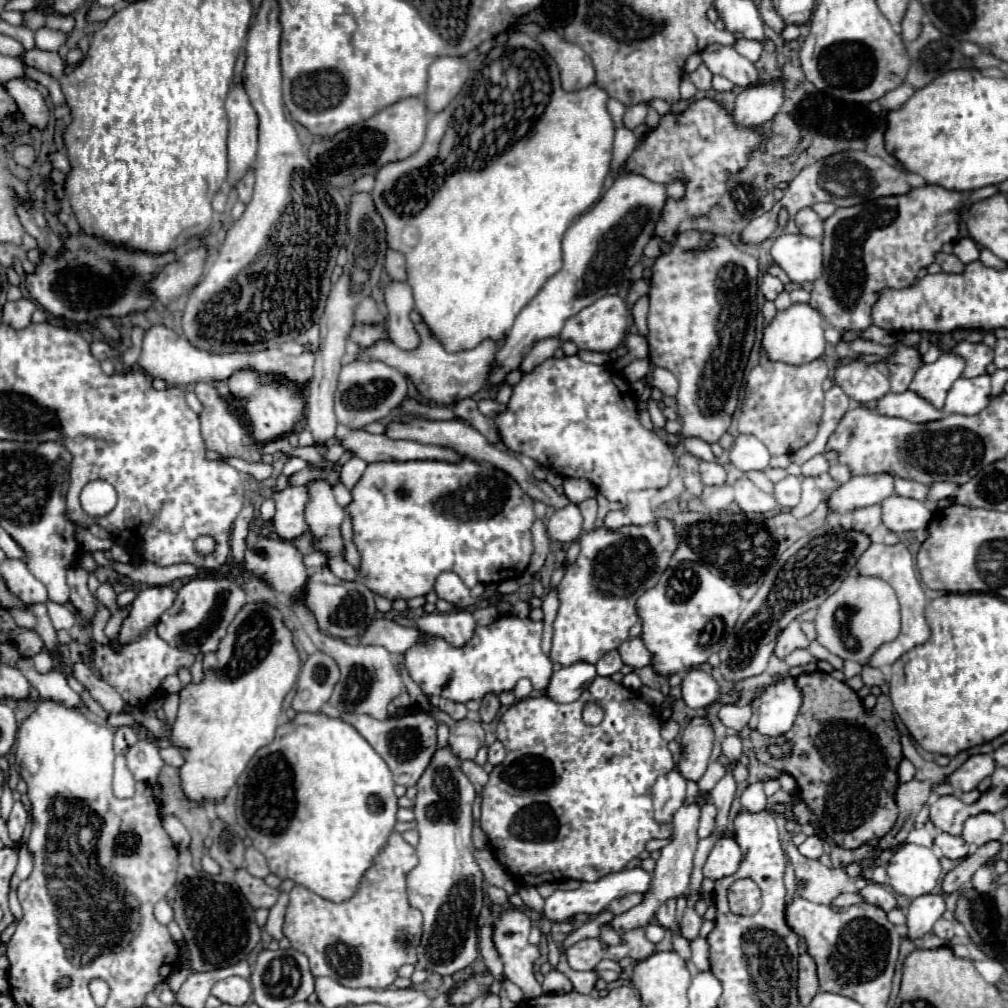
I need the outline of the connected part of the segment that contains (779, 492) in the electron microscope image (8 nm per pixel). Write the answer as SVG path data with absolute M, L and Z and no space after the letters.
M786 476L774 486L774 498L784 508L794 508L800 502L800 478Z

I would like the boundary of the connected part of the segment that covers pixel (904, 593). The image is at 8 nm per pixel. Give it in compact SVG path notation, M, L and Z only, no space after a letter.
M898 542L894 546L886 546L886 544L870 544L870 548L860 556L858 560L858 572L864 574L864 576L878 576L882 580L886 580L888 584L894 586L896 590L896 596L900 600L900 610L902 610L902 632L896 640L884 644L878 648L878 652L870 658L870 666L876 666L876 668L882 668L882 666L890 666L894 664L902 654L910 652L914 646L920 646L928 640L930 636L930 628L928 628L928 622L924 618L924 610L926 610L926 596L924 596L924 590L922 590L922 584L916 576L916 564L914 564L914 556L910 554L908 546Z

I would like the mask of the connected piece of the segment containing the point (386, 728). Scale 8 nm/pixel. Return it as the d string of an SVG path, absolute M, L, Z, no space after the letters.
M418 708L408 710L402 716L392 716L386 720L376 720L368 714L342 714L340 716L344 722L354 726L366 742L384 758L388 768L394 774L394 782L402 786L416 786L416 782L422 778L424 770L428 768L428 762L432 762L432 754L438 750L438 740L436 740L436 722L434 718Z

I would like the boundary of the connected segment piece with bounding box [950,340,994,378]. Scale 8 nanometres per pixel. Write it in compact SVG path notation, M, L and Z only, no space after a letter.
M958 342L950 352L958 354L960 358L964 358L966 362L966 368L962 372L964 378L974 378L974 376L980 376L986 372L986 366L992 362L992 348L984 346L982 342L980 344L972 344L972 342Z

